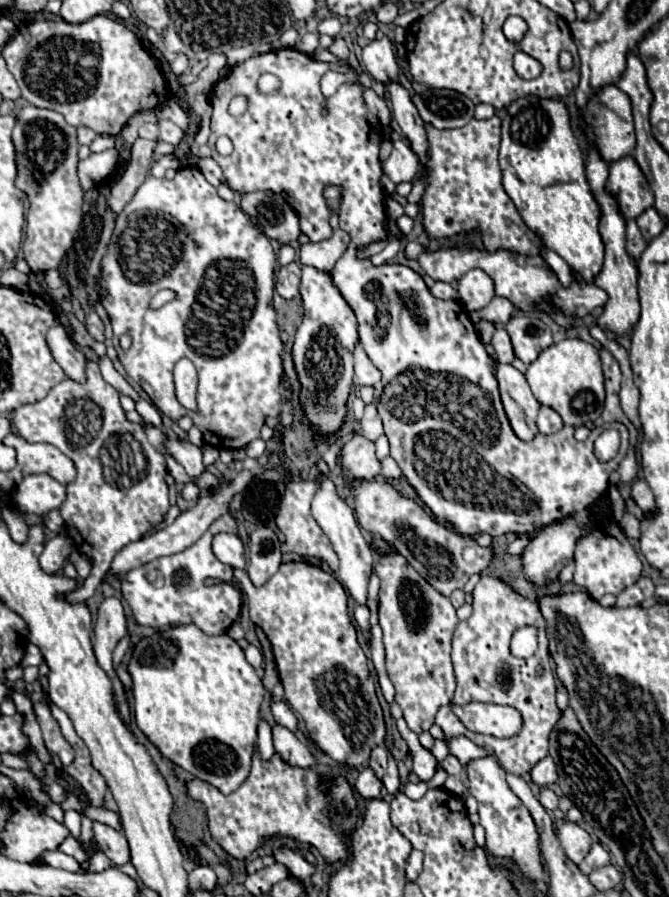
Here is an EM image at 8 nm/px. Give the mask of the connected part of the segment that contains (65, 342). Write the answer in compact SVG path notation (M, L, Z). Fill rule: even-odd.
M55 324L47 330L47 346L51 348L51 354L55 362L63 368L63 372L77 380L83 382L83 362L85 356L73 346L69 336L65 334L65 328L61 324Z

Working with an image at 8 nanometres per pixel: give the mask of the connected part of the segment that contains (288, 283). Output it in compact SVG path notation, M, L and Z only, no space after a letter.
M291 262L289 266L281 266L279 274L277 274L277 292L283 298L297 296L299 280L301 280L301 268L297 262Z

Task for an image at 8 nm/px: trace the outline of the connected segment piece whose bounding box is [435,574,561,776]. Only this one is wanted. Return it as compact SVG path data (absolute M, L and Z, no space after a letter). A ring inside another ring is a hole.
M481 574L481 580L479 580L479 584L473 590L473 614L465 622L457 624L455 636L453 636L453 654L451 656L453 656L453 668L455 668L455 676L457 676L457 690L455 690L455 696L453 696L453 704L493 702L493 704L513 706L523 716L523 730L515 738L503 738L503 740L501 738L493 738L493 736L473 734L473 732L469 732L461 724L461 720L451 712L449 706L443 706L437 712L437 716L435 716L435 724L441 726L441 730L445 734L445 742L449 742L455 736L465 736L465 738L473 740L475 744L489 746L495 752L499 764L507 772L517 774L517 776L527 774L539 760L543 760L549 754L549 734L555 728L555 724L561 720L561 710L555 704L555 692L557 692L557 688L555 688L553 668L549 664L549 650L547 650L547 636L545 636L545 618L543 618L539 606L535 602L531 602L527 596L519 594L511 584L503 582L501 578L493 578L493 576ZM527 624L535 626L541 636L539 636L539 648L537 648L537 652L531 658L521 660L521 658L515 658L513 654L509 654L509 640L511 640L511 634L517 628L527 626Z

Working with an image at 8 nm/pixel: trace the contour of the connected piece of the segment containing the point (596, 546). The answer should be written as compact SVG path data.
M613 524L613 532L607 536L581 536L575 544L575 574L573 584L585 588L593 600L599 600L603 594L621 594L627 586L635 584L641 576L641 560L637 558L633 546L627 542L627 536Z

